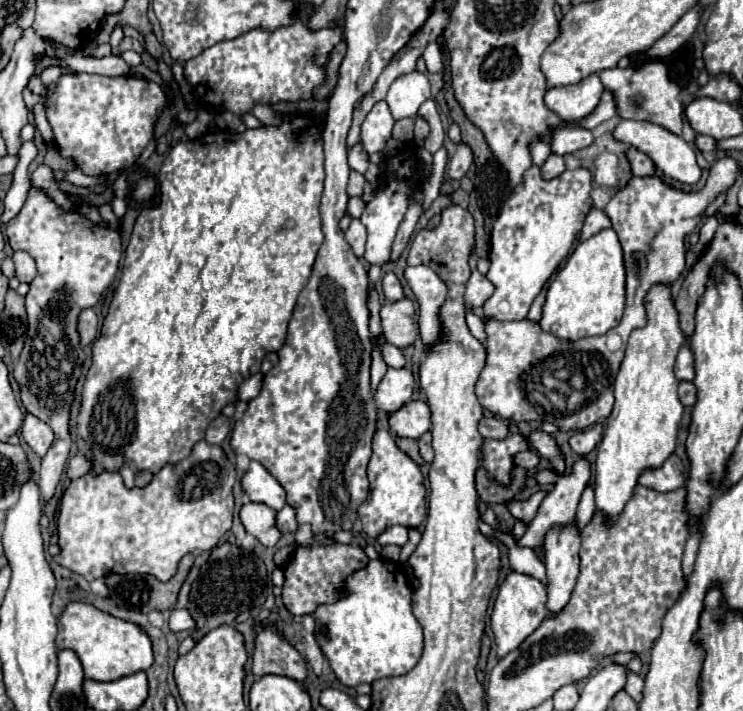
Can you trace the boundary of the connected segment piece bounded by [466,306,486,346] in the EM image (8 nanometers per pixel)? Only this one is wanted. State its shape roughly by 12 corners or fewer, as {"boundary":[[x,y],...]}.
{"boundary":[[466,306],[466,324],[472,336],[486,346],[484,324]]}

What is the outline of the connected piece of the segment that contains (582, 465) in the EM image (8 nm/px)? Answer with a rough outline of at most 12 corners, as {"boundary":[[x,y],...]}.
{"boundary":[[580,456],[542,500],[516,544],[536,548],[550,526],[572,522],[592,476]]}

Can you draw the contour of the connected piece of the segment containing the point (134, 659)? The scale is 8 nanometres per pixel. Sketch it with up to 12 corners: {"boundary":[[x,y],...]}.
{"boundary":[[84,602],[58,618],[58,650],[110,682],[148,670],[142,626]]}

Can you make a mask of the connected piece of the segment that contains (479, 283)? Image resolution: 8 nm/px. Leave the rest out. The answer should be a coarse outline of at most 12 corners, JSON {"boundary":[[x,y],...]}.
{"boundary":[[472,250],[469,258],[471,276],[464,294],[472,308],[492,296],[494,284],[482,276],[476,265],[479,257]]}

